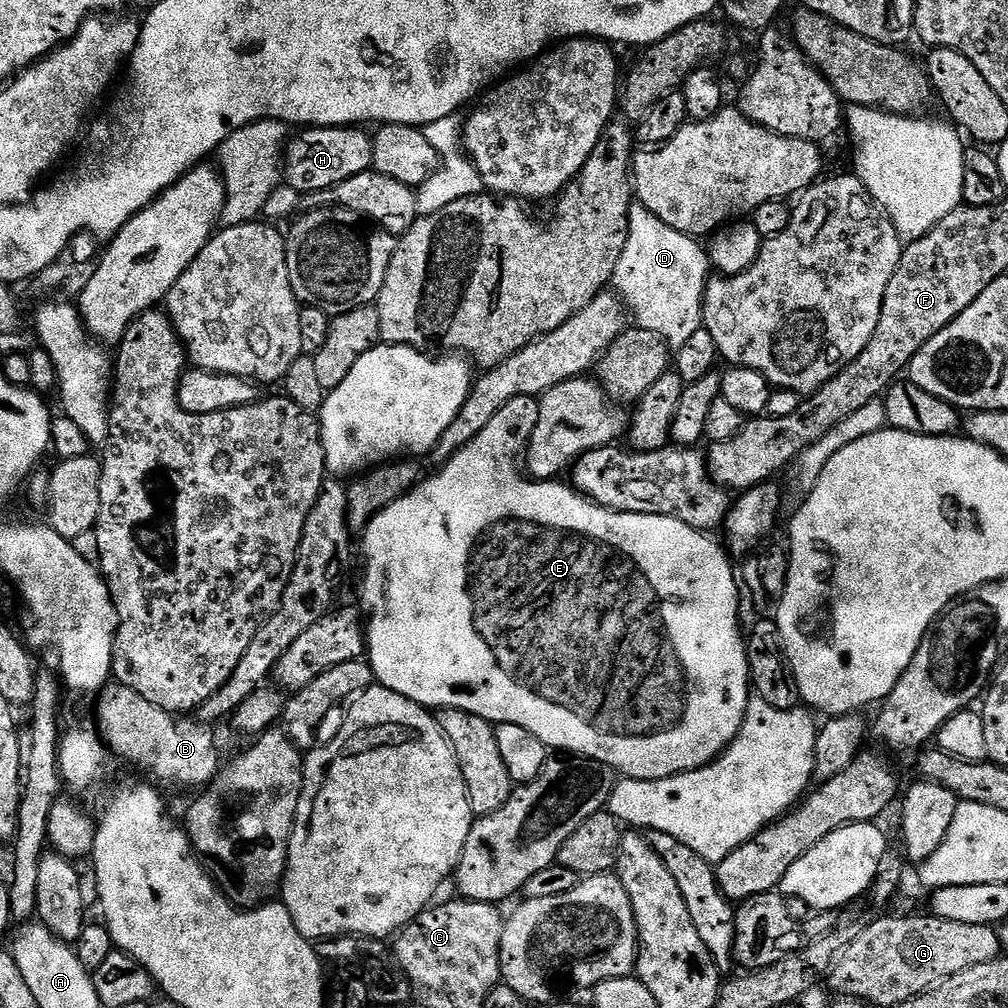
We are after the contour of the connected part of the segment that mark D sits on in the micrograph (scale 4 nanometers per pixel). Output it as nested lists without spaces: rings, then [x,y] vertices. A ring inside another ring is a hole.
[[[633,203],[628,212],[628,237],[622,258],[612,275],[611,287],[620,297],[627,315],[634,319],[635,327],[650,330],[668,343],[669,349],[683,346],[704,323],[704,286],[710,279],[710,265],[705,245],[697,237],[687,236],[674,226],[666,226],[662,218],[650,214],[640,203]]]

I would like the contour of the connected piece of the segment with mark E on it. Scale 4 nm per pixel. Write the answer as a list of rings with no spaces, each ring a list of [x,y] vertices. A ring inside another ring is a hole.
[[[535,396],[510,398],[473,440],[439,465],[437,476],[421,479],[362,529],[364,577],[360,580],[359,603],[367,615],[372,615],[366,620],[366,660],[372,665],[375,683],[429,710],[461,708],[491,720],[493,725],[522,726],[549,749],[561,748],[561,753],[597,760],[629,780],[661,780],[706,766],[735,742],[750,695],[746,636],[740,633],[742,588],[737,573],[732,573],[723,547],[716,548],[715,542],[708,540],[712,538],[674,518],[612,512],[593,504],[567,483],[537,482],[522,472],[520,476],[516,460],[518,464],[522,442],[532,436],[539,409]]]

